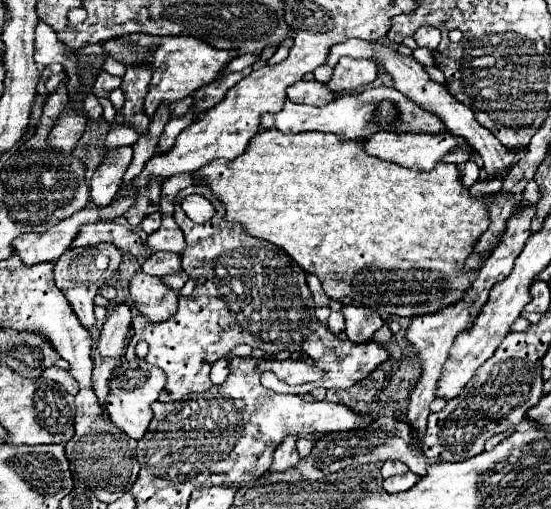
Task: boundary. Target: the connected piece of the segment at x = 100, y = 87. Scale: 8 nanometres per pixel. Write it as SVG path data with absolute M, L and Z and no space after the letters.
M99 72L93 86L93 93L97 94L97 97L108 97L111 90L120 88L122 84L122 78L117 76L111 76L107 72Z

